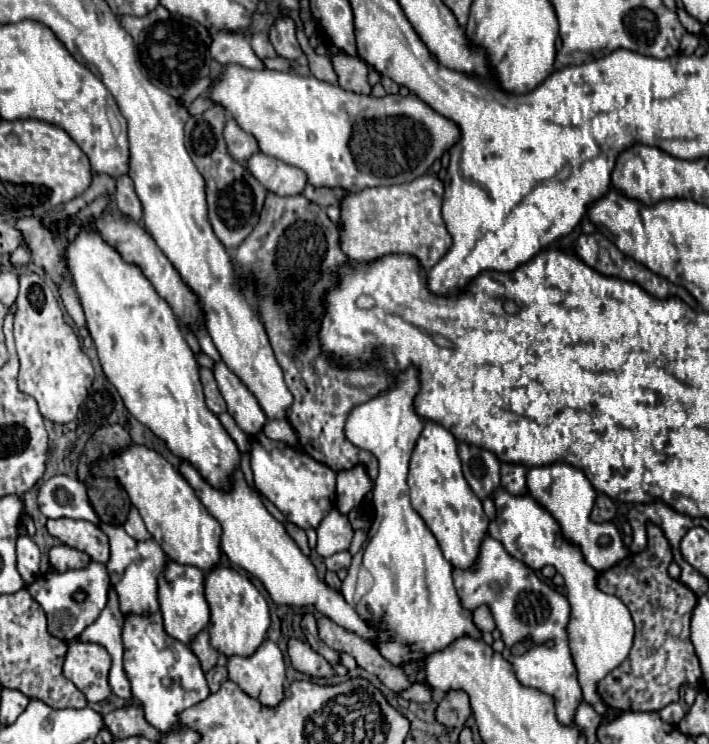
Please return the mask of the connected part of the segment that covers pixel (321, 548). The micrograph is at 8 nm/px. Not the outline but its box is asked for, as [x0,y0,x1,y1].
[316,510,352,558]

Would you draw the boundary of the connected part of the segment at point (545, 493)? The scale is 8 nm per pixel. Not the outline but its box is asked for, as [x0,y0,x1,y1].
[528,464,628,572]

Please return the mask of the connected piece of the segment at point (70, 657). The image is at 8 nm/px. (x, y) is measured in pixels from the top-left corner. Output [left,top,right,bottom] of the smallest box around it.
[64,640,112,702]

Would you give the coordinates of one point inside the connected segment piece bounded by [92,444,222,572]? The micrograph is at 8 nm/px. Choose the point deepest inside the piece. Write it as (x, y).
(173, 515)

